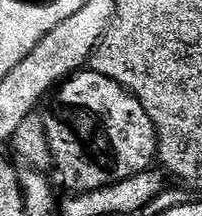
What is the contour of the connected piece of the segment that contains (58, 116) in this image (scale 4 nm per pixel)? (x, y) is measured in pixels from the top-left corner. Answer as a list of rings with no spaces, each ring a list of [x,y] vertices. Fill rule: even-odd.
[[[82,70],[64,81],[52,100],[53,105],[43,115],[43,127],[49,144],[52,171],[57,171],[62,186],[69,188],[65,190],[73,194],[99,190],[140,172],[150,171],[152,164],[149,163],[154,163],[157,155],[157,132],[143,106],[127,89],[103,74]]]

